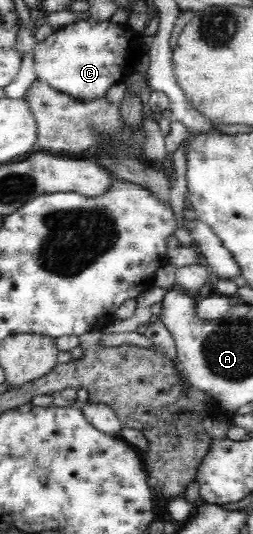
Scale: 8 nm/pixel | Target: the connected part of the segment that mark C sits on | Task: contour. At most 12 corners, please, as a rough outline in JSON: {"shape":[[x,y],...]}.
{"shape":[[78,22],[38,42],[35,74],[88,104],[145,55],[128,24]]}

